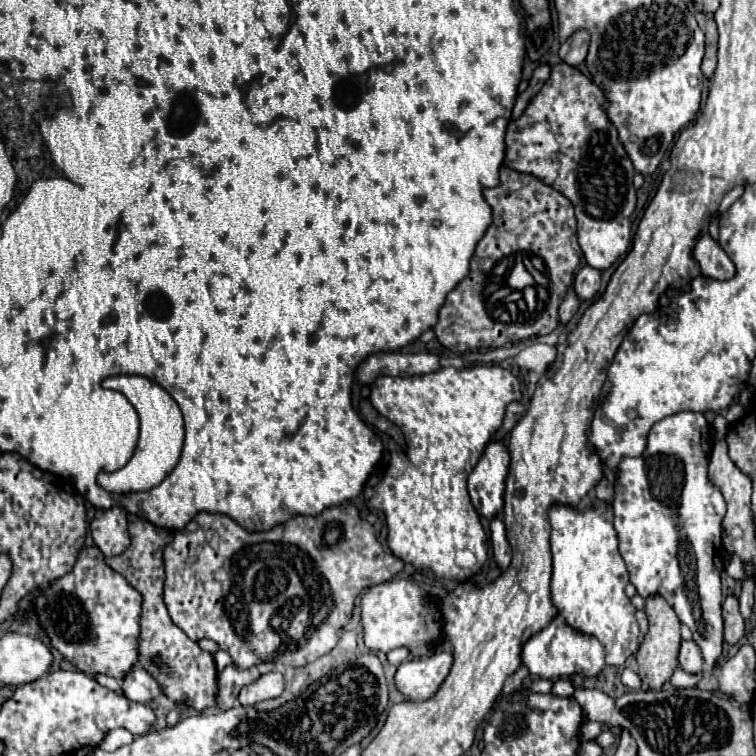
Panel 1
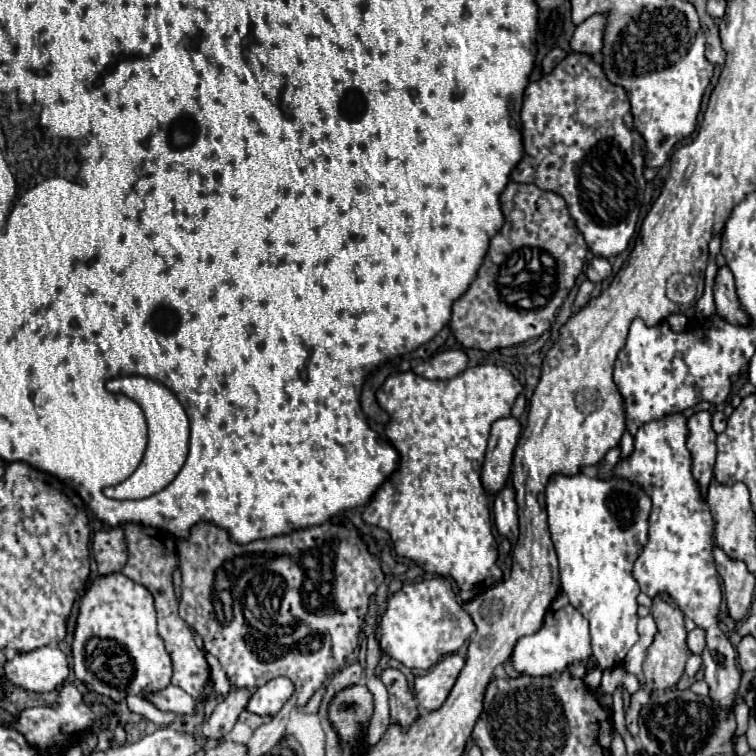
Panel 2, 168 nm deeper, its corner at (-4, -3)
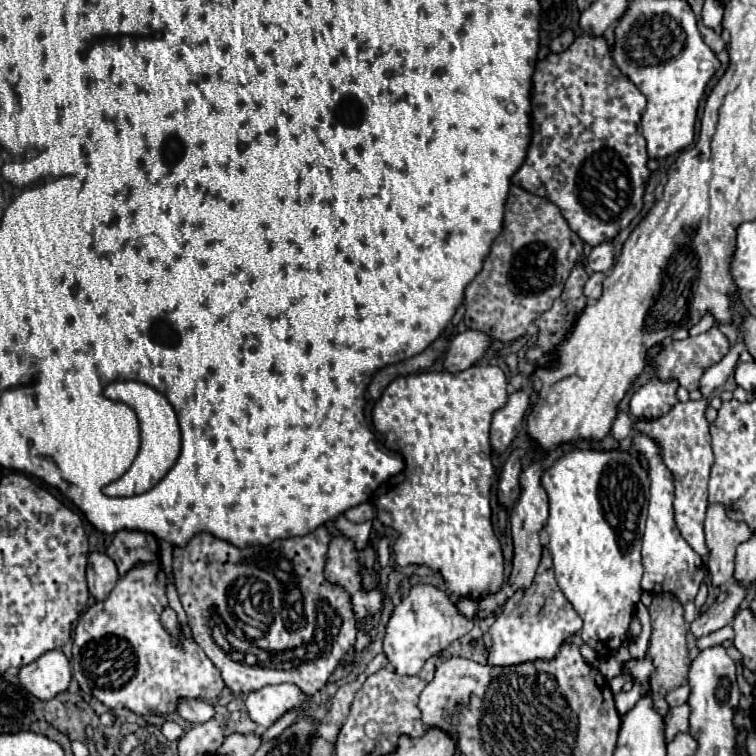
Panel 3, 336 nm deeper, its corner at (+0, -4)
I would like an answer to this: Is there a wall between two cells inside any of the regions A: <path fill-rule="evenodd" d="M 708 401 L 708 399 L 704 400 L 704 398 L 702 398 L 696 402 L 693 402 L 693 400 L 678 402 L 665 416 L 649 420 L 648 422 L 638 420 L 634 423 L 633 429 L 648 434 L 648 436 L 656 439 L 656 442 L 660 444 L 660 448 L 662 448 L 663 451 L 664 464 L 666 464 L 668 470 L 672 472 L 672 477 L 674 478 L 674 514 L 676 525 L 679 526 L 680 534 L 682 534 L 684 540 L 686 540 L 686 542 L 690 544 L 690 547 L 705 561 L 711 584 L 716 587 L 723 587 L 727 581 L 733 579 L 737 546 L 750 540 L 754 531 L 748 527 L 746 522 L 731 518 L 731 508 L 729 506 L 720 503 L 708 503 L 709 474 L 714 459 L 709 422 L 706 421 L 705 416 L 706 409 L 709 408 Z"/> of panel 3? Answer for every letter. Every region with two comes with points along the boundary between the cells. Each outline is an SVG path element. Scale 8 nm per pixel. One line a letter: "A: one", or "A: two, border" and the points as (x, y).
A: two, border (709, 503), (704, 512), (704, 537), (708, 549), (708, 556), (704, 560)

